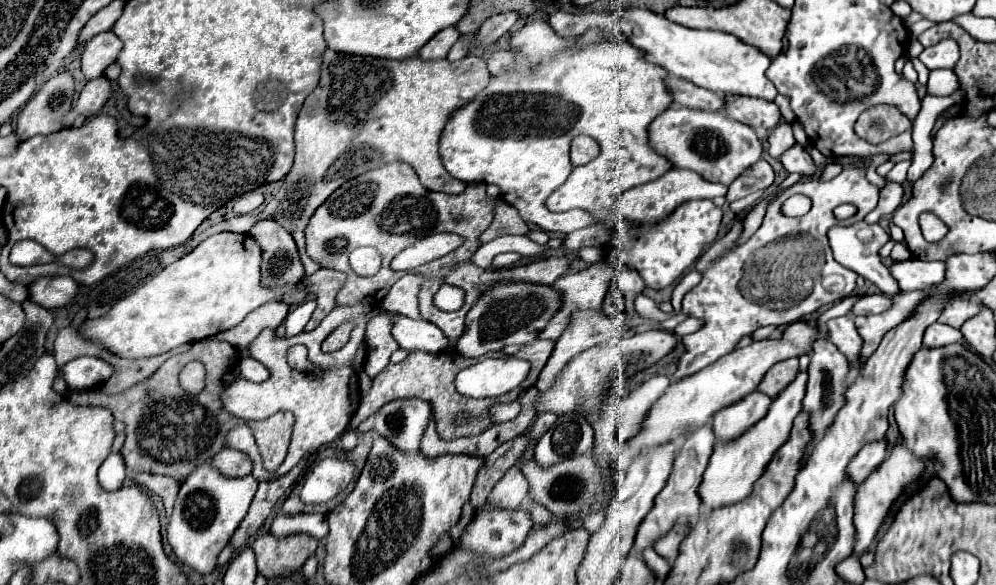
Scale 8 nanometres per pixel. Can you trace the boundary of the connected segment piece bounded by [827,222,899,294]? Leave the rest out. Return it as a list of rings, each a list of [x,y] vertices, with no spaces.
[[[855,222],[851,226],[833,226],[829,232],[829,244],[831,244],[831,250],[835,254],[835,260],[857,272],[859,276],[863,276],[865,280],[871,280],[879,290],[883,290],[885,294],[897,294],[897,282],[893,282],[891,274],[889,274],[889,268],[881,264],[881,256],[879,256],[879,250],[881,246],[889,240],[889,232],[885,228],[881,228],[879,224],[867,224],[867,222]]]

